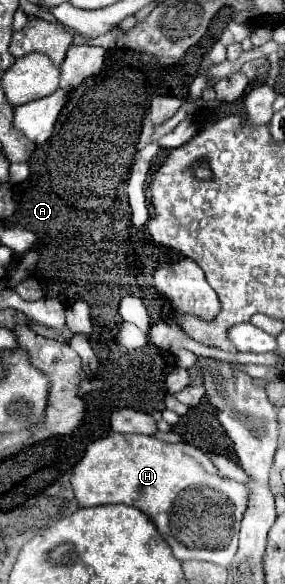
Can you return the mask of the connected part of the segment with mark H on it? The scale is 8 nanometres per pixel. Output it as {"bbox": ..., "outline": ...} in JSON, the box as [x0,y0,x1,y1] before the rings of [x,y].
{"bbox":[70,433,248,567],"outline":[[[114,433],[88,445],[84,457],[74,465],[70,483],[74,497],[82,507],[124,503],[140,509],[156,525],[160,535],[164,535],[164,541],[170,545],[176,559],[204,559],[228,567],[238,549],[240,519],[246,511],[248,493],[242,483],[220,477],[210,461],[204,451],[190,443],[164,443],[148,435]]]}

